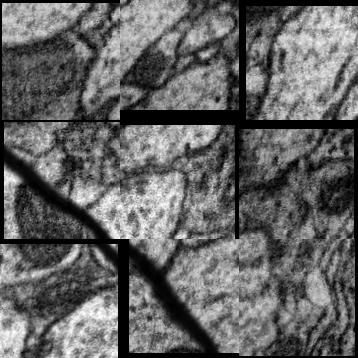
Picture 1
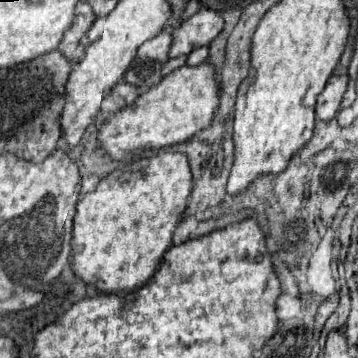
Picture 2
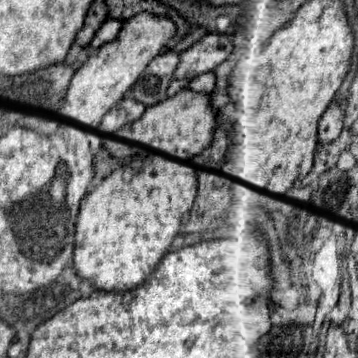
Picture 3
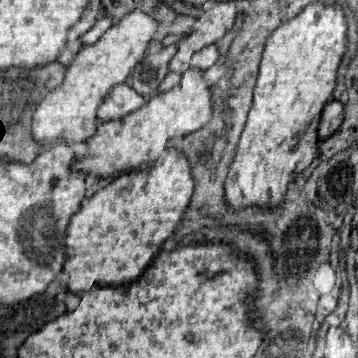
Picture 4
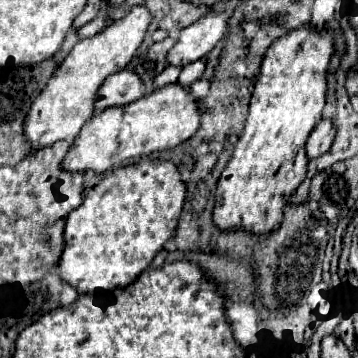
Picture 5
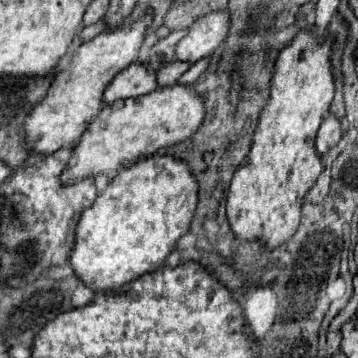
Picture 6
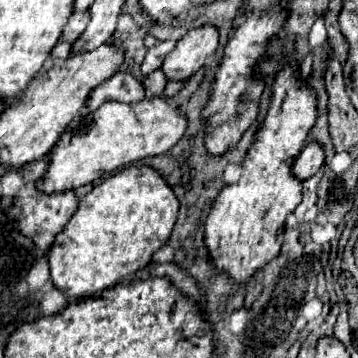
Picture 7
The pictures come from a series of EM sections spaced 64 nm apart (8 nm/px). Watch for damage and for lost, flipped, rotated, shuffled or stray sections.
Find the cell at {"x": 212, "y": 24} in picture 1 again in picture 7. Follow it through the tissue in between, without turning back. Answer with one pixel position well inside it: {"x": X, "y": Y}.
{"x": 197, "y": 47}

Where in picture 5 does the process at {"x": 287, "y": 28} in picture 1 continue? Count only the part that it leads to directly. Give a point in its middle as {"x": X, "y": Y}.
{"x": 271, "y": 159}

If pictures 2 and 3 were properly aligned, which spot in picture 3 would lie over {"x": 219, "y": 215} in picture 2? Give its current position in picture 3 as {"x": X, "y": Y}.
{"x": 229, "y": 218}

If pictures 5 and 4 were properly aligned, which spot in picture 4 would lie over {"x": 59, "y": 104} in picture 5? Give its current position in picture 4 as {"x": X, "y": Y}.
{"x": 55, "y": 114}

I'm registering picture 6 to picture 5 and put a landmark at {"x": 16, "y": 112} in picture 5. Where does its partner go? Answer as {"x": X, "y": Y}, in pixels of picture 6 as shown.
{"x": 30, "y": 110}

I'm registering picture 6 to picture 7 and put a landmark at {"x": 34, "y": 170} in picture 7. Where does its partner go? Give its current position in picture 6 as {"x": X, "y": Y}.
{"x": 48, "y": 168}

